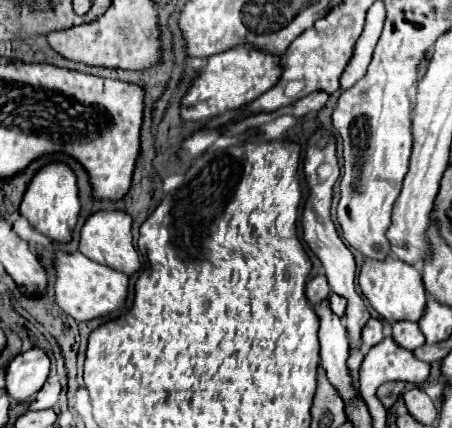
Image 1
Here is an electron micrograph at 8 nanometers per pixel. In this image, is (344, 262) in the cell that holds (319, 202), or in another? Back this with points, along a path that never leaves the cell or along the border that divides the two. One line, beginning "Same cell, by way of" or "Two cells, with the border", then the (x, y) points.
Same cell, by way of (329, 232)

